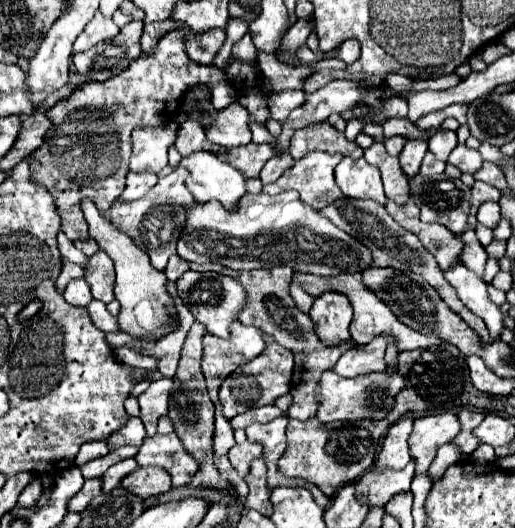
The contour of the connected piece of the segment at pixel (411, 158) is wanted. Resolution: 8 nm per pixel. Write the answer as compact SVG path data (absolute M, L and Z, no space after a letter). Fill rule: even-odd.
M408 140L404 150L400 152L400 164L402 170L412 178L418 174L424 154L428 152L428 144L424 140Z

